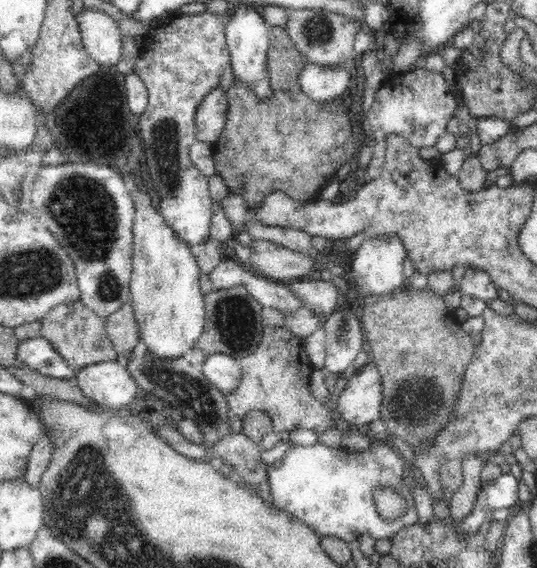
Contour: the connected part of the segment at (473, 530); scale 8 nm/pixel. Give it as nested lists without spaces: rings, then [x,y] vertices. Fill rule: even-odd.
[[[501,475],[498,479],[489,483],[482,483],[478,491],[474,511],[461,521],[460,528],[465,534],[465,540],[475,538],[481,525],[488,518],[490,510],[513,509],[520,503],[519,484],[521,479],[513,475]]]

